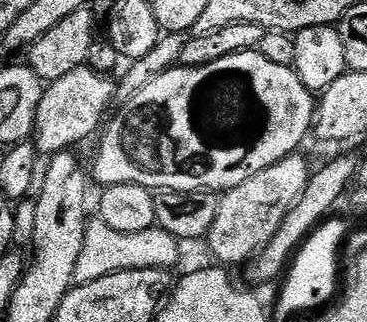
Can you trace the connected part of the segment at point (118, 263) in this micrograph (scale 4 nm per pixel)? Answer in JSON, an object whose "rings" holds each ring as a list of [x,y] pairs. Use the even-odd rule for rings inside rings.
{"rings":[[[95,215],[88,220],[85,231],[85,243],[81,247],[81,255],[75,268],[75,285],[93,283],[110,273],[120,273],[130,269],[165,269],[174,270],[179,261],[181,242],[178,237],[161,228],[146,229],[136,233],[113,231]]]}

